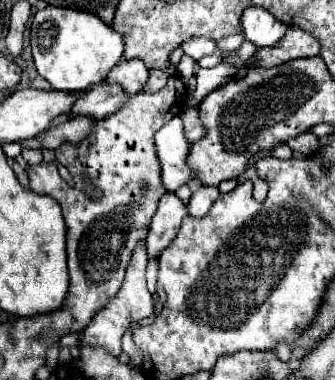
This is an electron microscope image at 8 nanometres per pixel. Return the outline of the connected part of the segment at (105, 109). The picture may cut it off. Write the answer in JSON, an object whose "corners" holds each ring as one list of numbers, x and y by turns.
{"corners":[[102,81,98,83,98,87,90,87,76,99,70,117,86,115,92,119,104,119,106,115,118,111,126,103,126,99,128,95,122,91,120,85,108,85]]}

